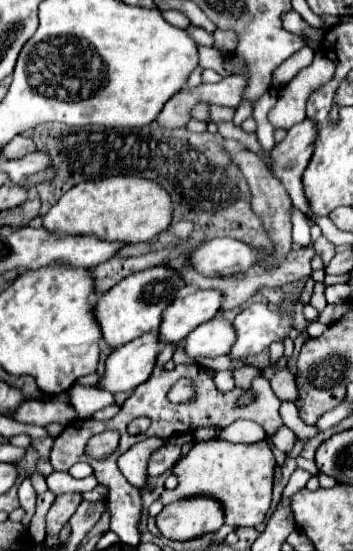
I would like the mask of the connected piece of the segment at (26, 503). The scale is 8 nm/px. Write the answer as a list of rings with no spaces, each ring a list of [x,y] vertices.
[[[25,479],[25,481],[21,483],[21,487],[19,487],[19,503],[21,503],[23,511],[25,511],[25,515],[23,515],[23,519],[21,519],[23,527],[29,527],[29,525],[31,525],[31,517],[33,517],[33,513],[35,513],[35,497],[37,497],[37,493],[35,493],[31,481]]]

